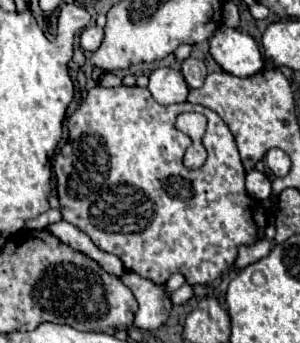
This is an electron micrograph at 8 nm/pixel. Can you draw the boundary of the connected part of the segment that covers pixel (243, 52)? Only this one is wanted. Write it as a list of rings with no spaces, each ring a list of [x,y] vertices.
[[[222,26],[210,40],[210,54],[222,70],[240,78],[264,70],[264,58],[256,40],[236,28]]]

